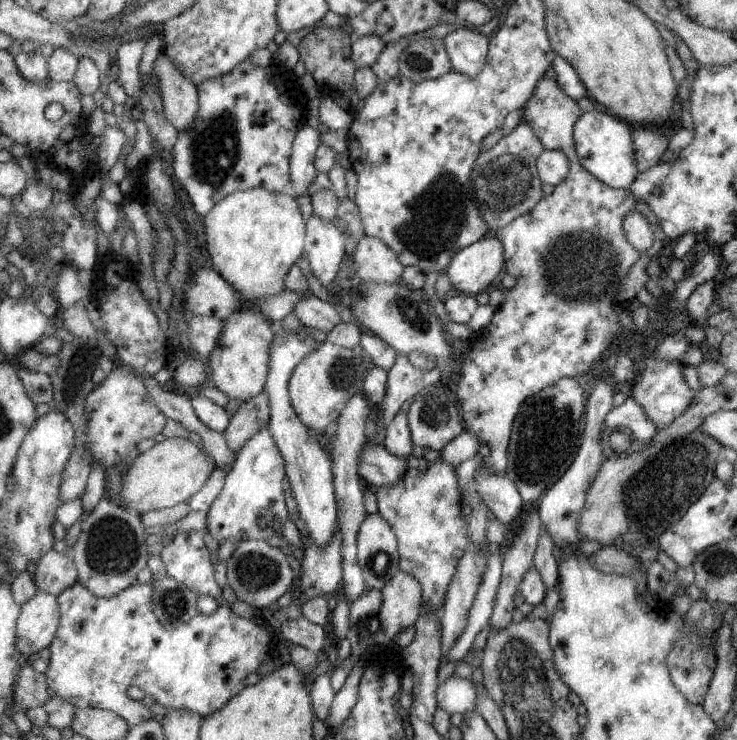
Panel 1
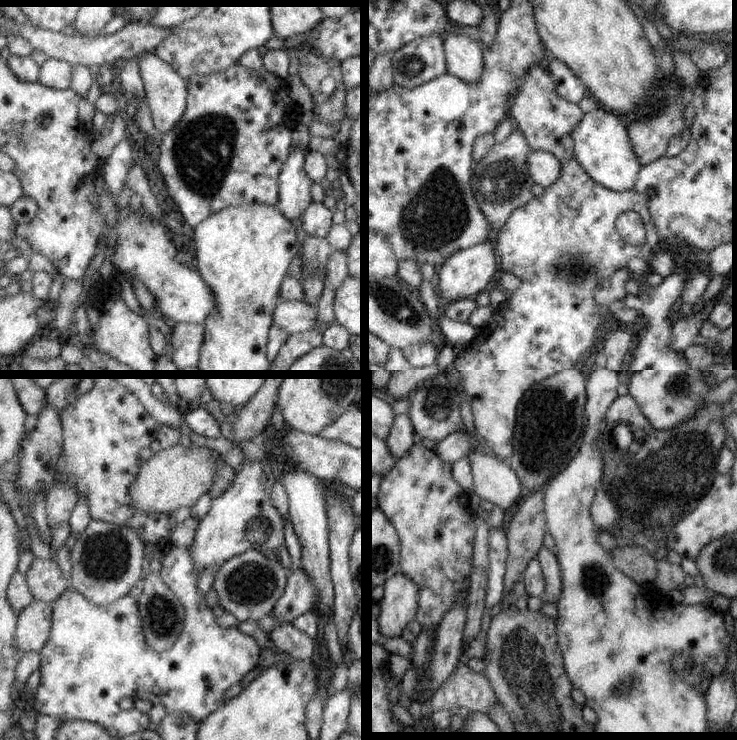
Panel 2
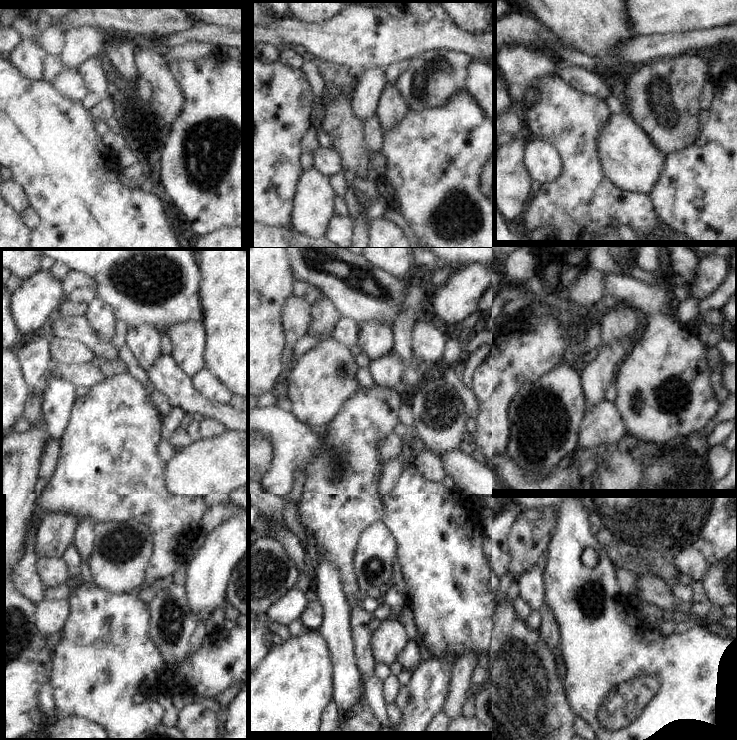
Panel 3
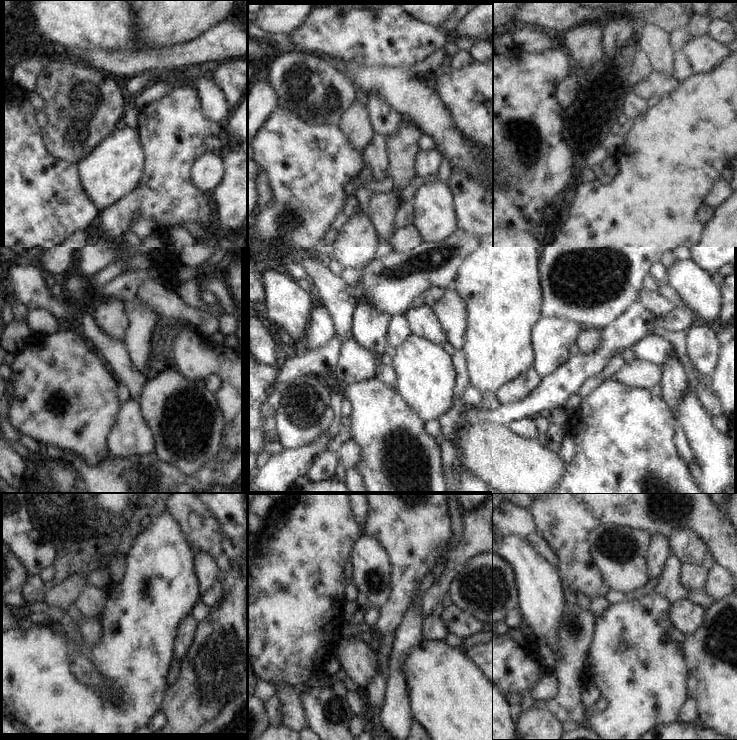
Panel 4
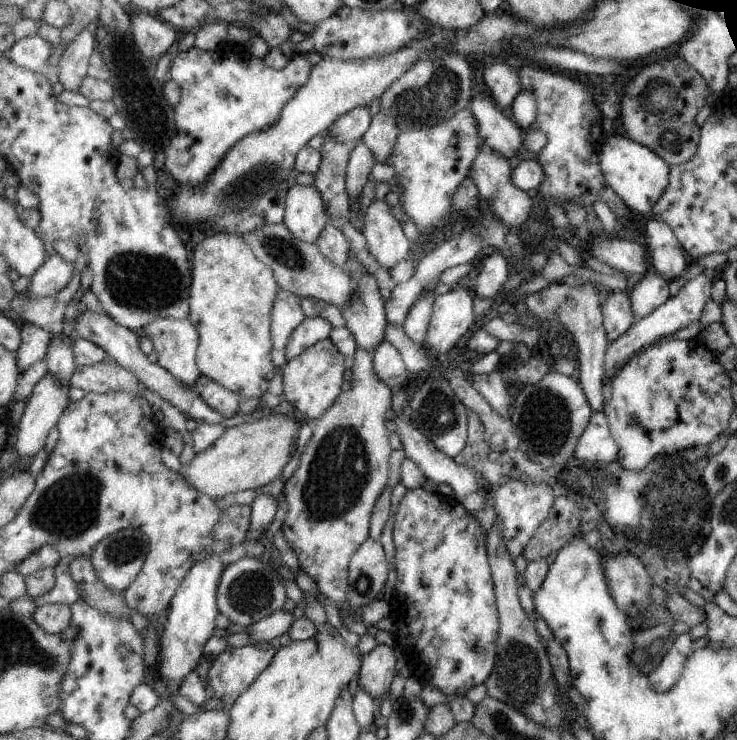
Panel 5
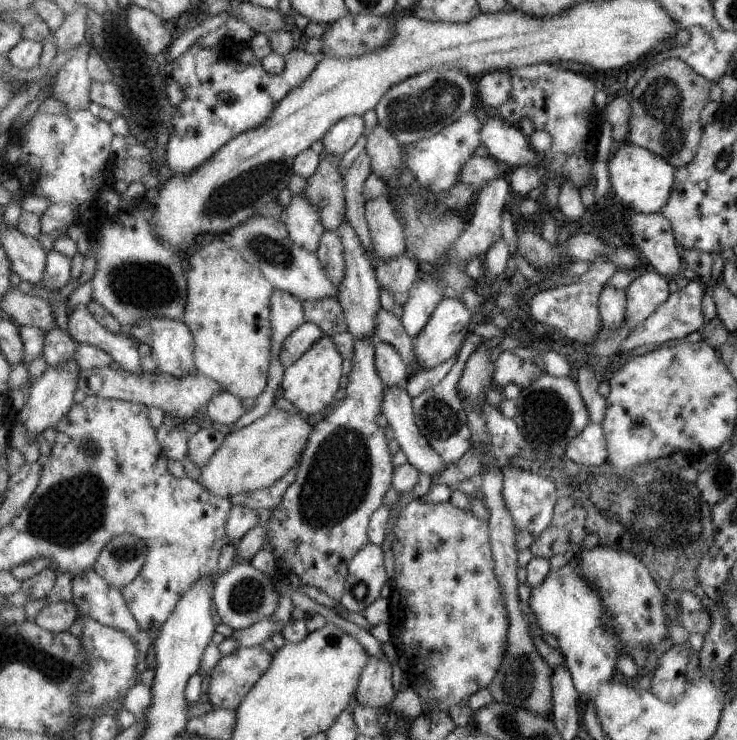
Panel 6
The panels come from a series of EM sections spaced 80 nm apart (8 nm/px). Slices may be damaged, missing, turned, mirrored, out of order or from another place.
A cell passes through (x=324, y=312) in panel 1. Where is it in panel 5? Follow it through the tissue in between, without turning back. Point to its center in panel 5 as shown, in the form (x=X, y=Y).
(x=288, y=315)

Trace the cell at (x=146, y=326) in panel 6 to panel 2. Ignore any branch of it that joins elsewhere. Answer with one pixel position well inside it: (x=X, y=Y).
(x=187, y=339)

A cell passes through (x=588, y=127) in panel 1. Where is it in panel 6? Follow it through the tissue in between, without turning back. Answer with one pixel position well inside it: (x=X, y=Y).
(x=642, y=180)

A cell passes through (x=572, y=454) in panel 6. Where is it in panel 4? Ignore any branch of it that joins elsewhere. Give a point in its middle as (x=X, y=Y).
(x=129, y=437)

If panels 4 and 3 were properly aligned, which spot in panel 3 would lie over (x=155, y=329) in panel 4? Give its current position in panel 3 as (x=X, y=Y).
(x=574, y=326)

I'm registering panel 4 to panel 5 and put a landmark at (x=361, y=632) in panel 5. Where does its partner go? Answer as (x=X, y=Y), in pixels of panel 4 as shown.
(x=378, y=633)

